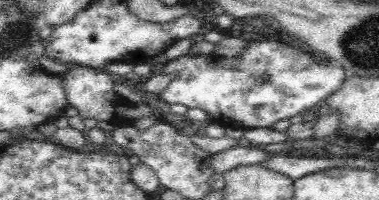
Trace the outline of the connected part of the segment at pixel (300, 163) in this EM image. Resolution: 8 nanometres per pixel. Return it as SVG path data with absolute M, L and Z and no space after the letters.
M273 154L267 160L257 164L295 180L305 177L309 173L321 171L321 169L335 167L337 161L335 159L317 159L317 157L279 157L279 155Z

